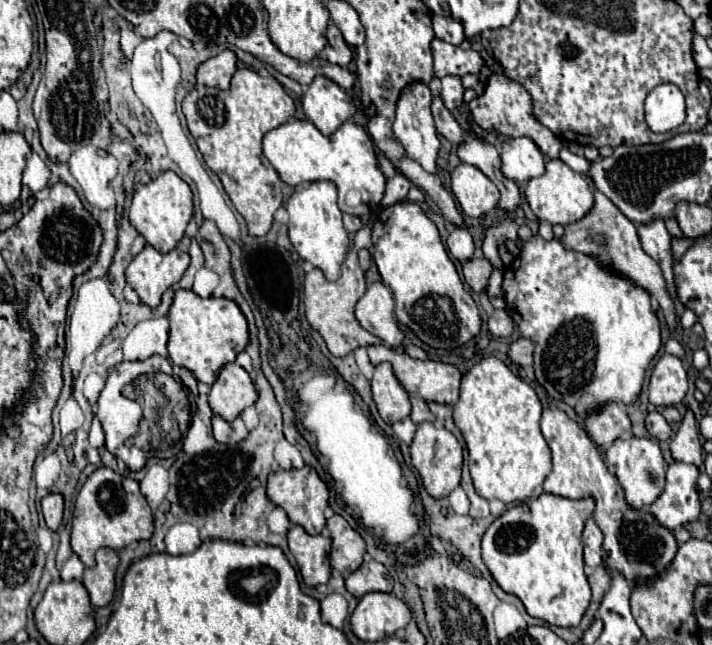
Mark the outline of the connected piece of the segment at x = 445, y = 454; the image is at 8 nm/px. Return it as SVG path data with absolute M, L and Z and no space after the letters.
M431 422L419 424L417 434L411 444L411 462L421 474L421 480L427 488L427 492L433 498L445 498L449 496L461 482L461 466L463 466L463 446L457 442L457 438L445 430L437 428Z

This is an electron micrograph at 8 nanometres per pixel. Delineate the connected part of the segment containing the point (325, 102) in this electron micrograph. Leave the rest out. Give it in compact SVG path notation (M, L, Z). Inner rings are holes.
M317 76L303 96L303 112L325 136L333 134L355 110L353 98L325 76Z

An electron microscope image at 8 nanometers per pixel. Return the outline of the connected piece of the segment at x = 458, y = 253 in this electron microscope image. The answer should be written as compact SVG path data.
M455 226L447 236L447 248L459 262L465 262L465 260L469 260L473 256L475 242L473 242L473 236L469 234L467 228Z

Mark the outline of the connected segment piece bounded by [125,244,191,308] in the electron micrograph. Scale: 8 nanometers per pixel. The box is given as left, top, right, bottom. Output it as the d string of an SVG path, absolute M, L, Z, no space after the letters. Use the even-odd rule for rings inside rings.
M145 246L141 254L127 266L127 282L139 294L141 302L155 308L161 304L161 296L167 288L177 284L189 268L189 254L173 250L169 254L157 252L153 246Z

